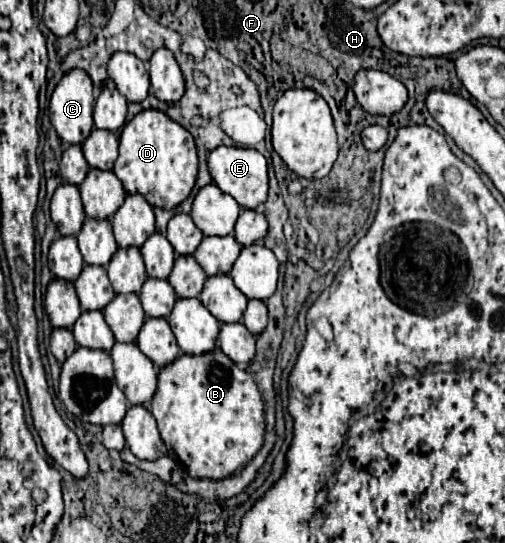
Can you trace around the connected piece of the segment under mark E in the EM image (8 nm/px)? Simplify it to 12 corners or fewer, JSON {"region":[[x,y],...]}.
{"region":[[219,146],[213,182],[239,206],[267,200],[267,160],[253,148]]}

